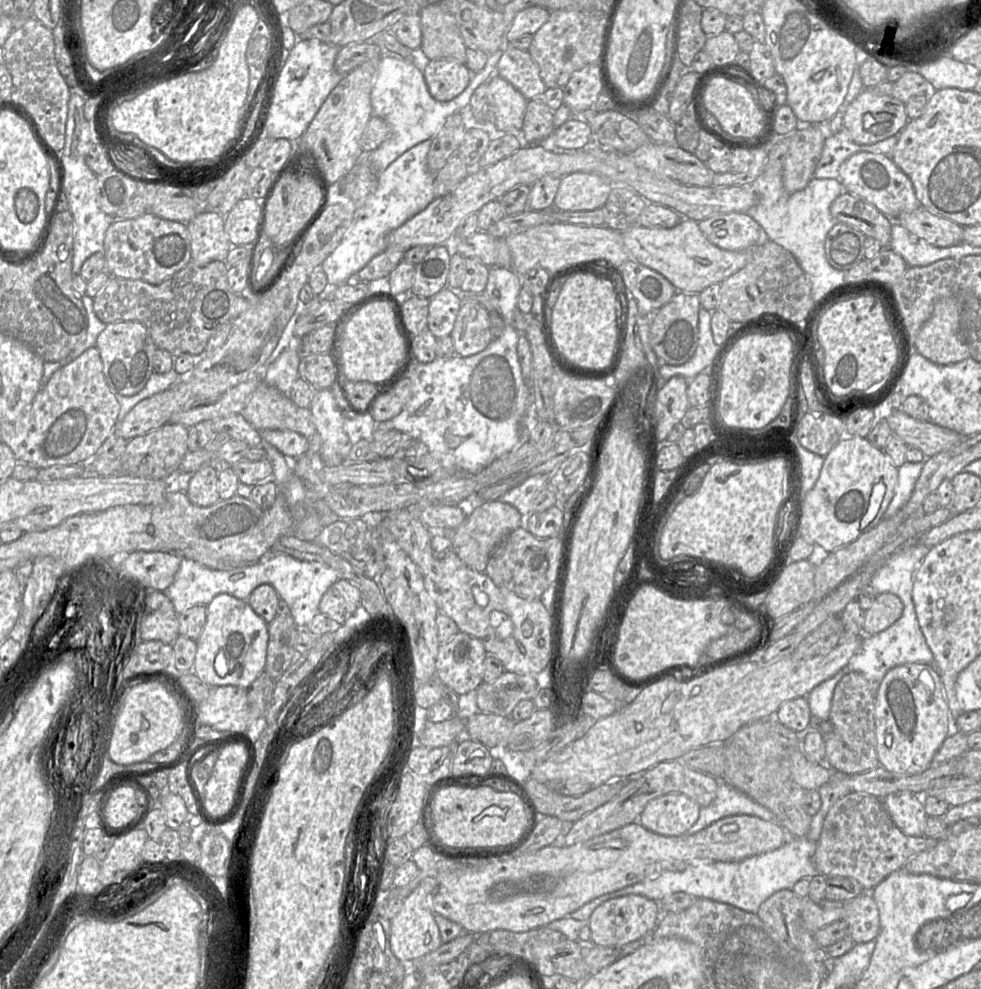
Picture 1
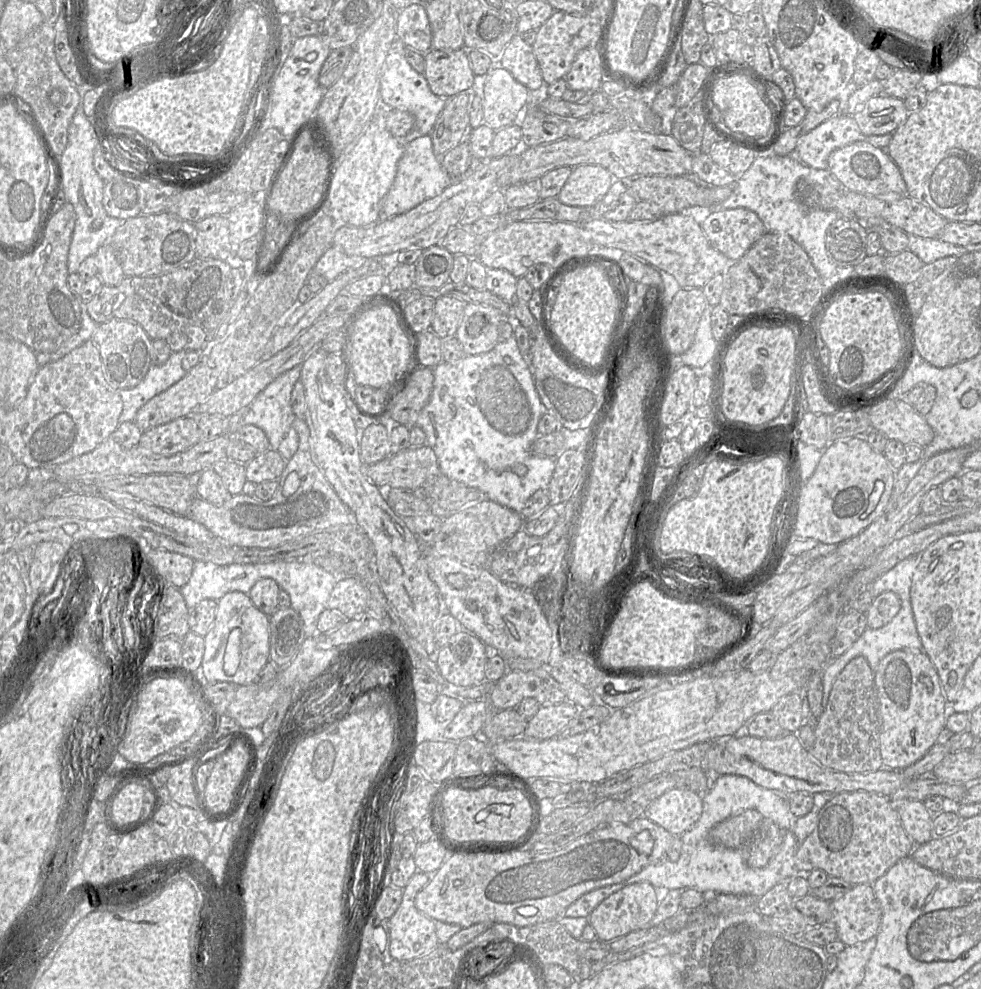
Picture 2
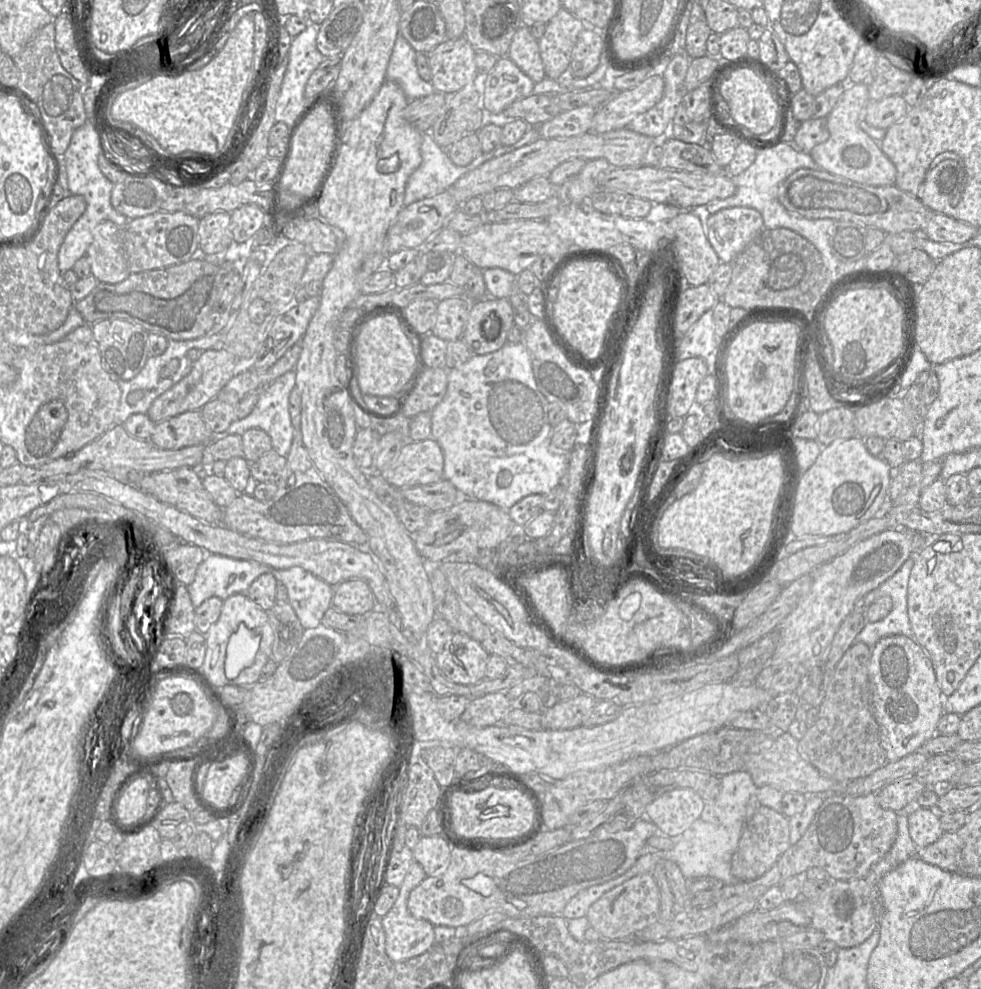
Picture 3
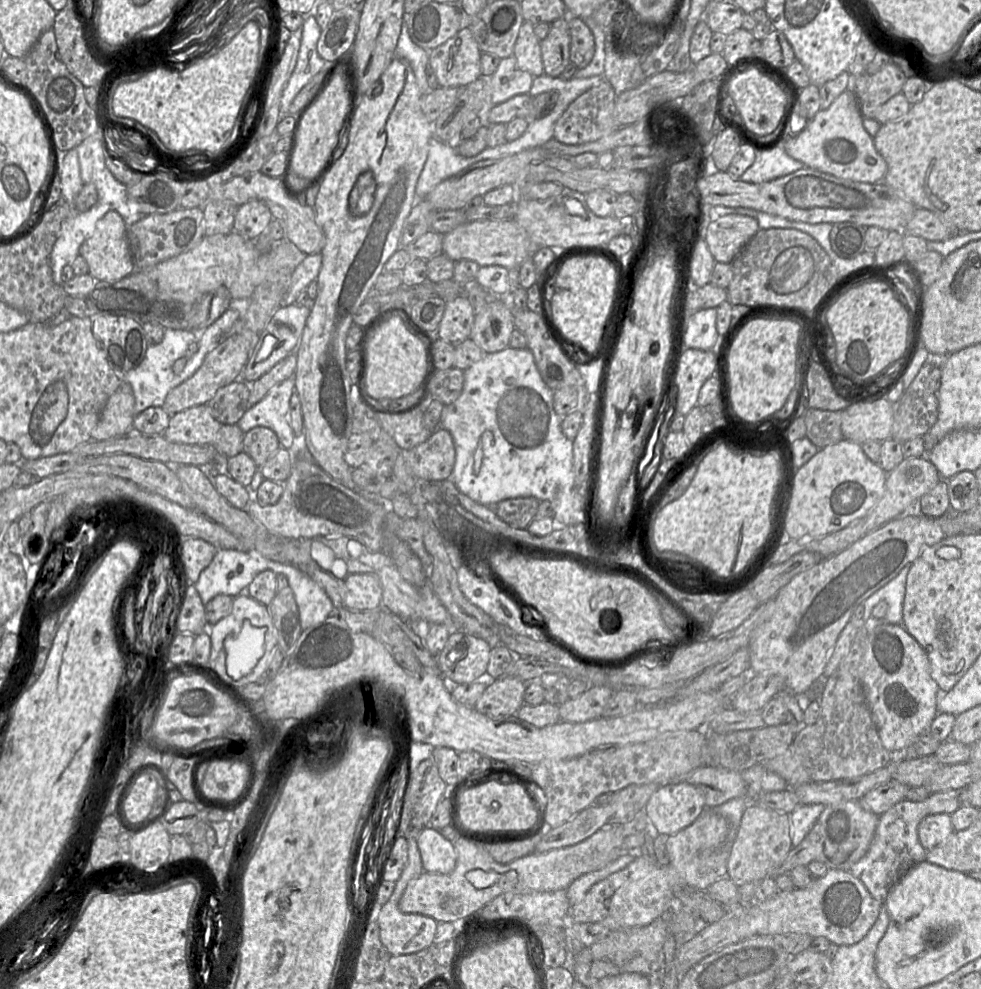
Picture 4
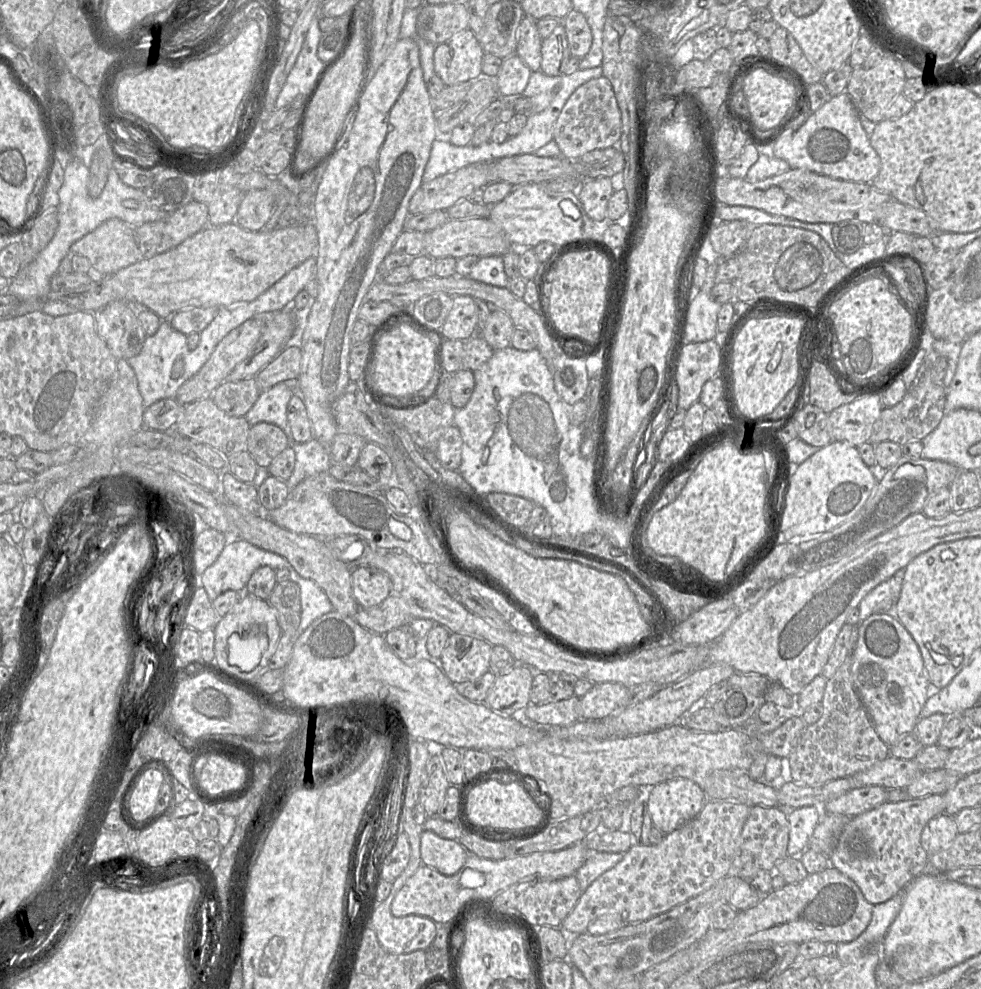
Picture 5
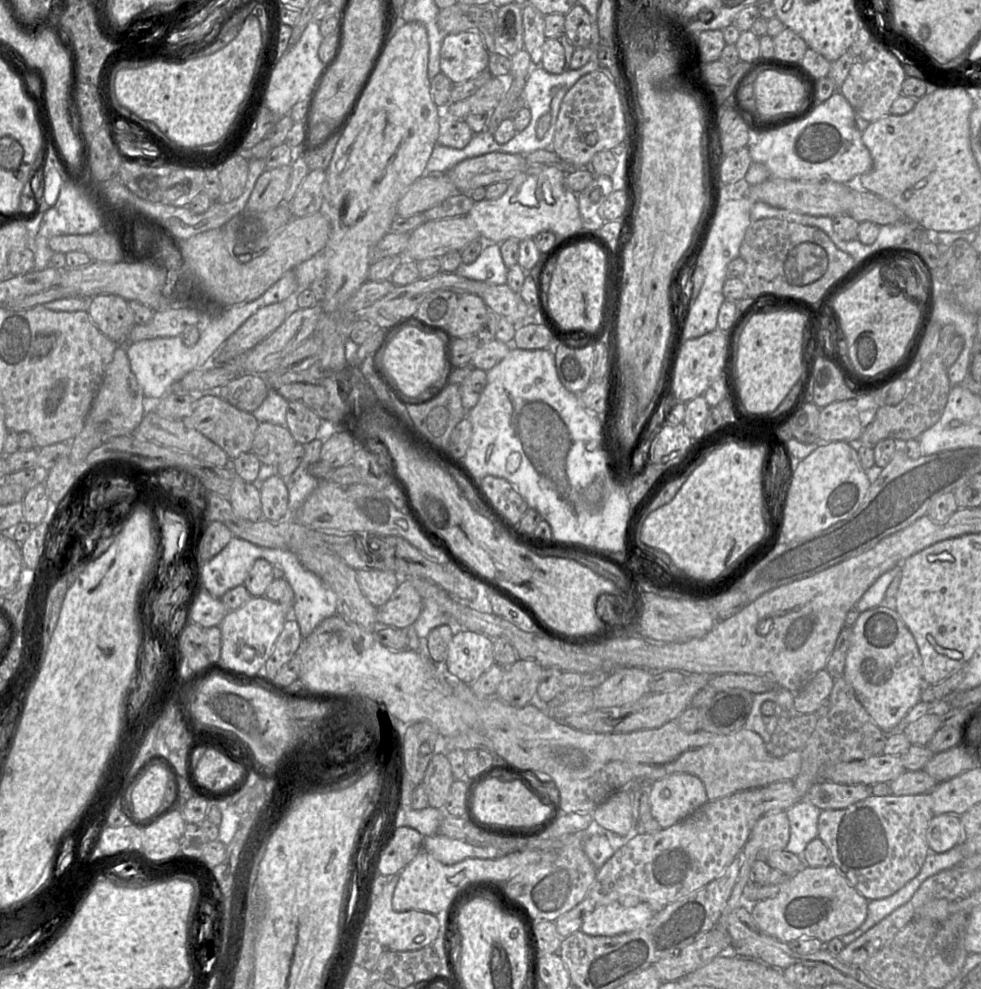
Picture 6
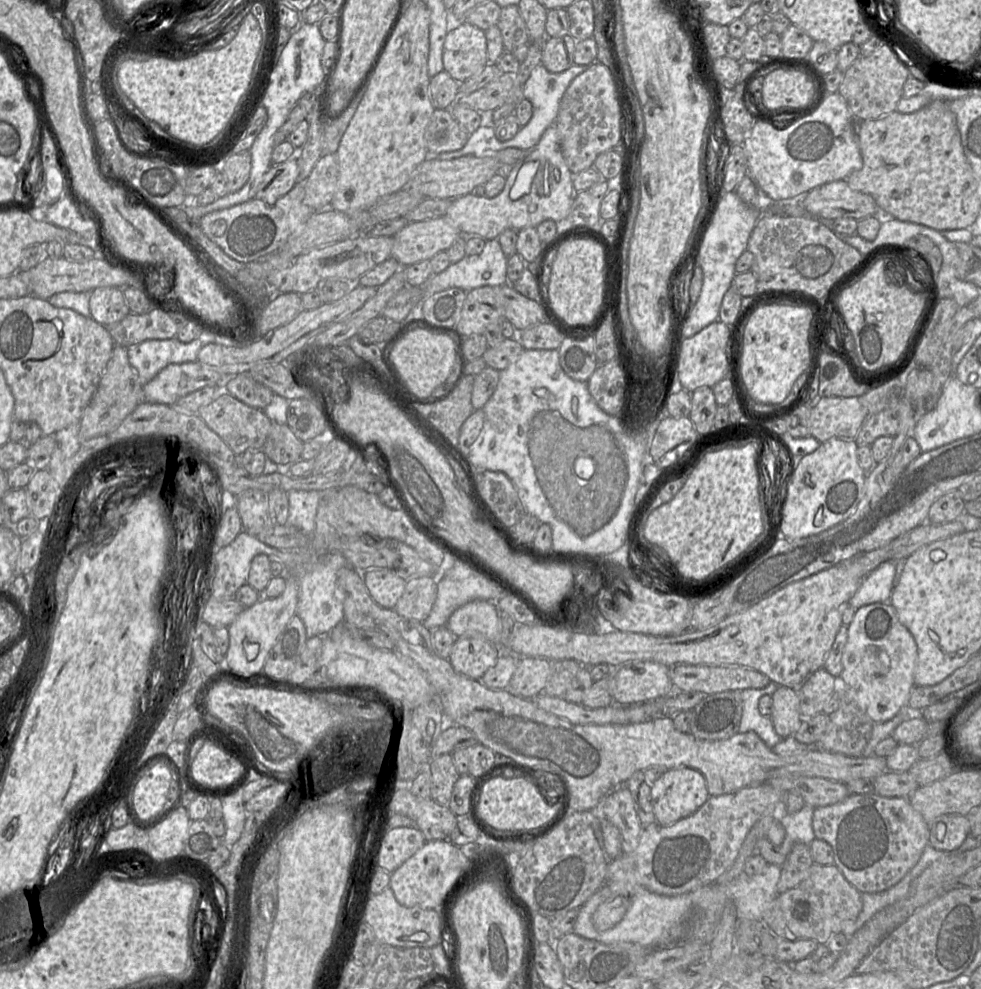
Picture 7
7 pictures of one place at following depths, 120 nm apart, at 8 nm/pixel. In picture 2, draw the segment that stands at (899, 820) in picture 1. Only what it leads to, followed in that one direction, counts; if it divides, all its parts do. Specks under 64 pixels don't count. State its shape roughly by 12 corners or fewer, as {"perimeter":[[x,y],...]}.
{"perimeter":[[923,801],[894,804],[916,845],[930,841],[933,817]]}

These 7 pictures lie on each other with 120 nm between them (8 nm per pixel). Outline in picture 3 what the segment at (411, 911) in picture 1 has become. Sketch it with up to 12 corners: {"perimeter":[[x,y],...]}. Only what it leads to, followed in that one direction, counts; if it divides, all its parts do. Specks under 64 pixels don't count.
{"perimeter":[[413,859],[397,899],[382,917],[385,952],[393,962],[424,953],[434,925],[407,909],[426,874]]}

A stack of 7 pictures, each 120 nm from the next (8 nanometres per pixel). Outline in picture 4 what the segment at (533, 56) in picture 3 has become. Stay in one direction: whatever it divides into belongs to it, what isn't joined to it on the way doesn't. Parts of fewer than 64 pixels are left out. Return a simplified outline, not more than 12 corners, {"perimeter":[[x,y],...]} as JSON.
{"perimeter":[[524,21],[514,44],[518,67],[533,77],[544,74],[533,23]]}

